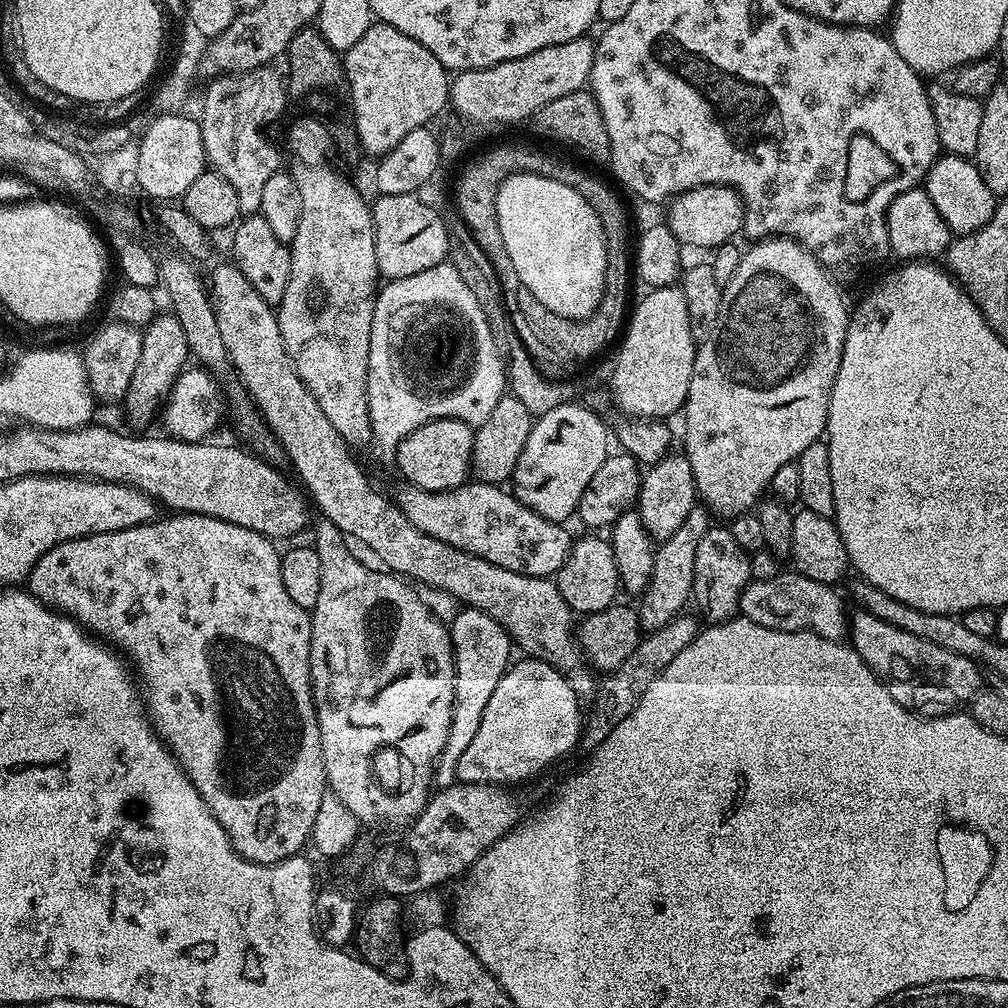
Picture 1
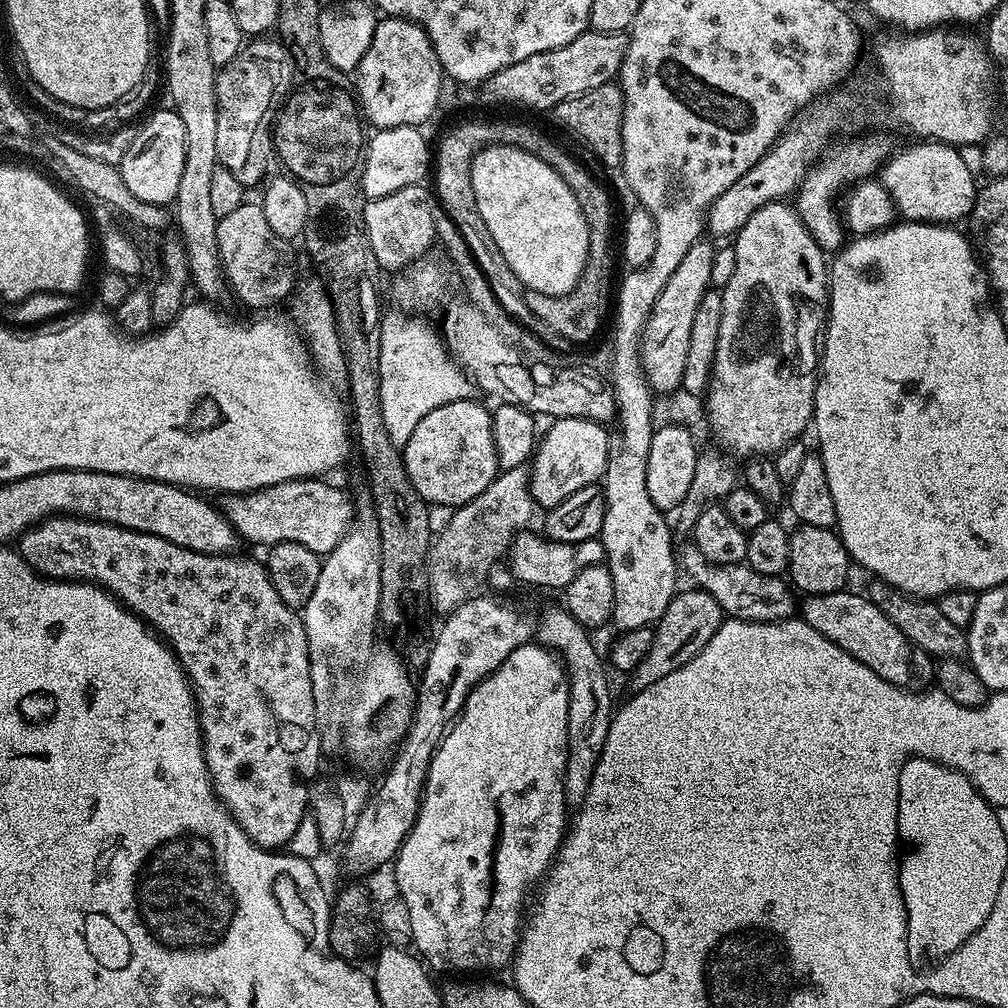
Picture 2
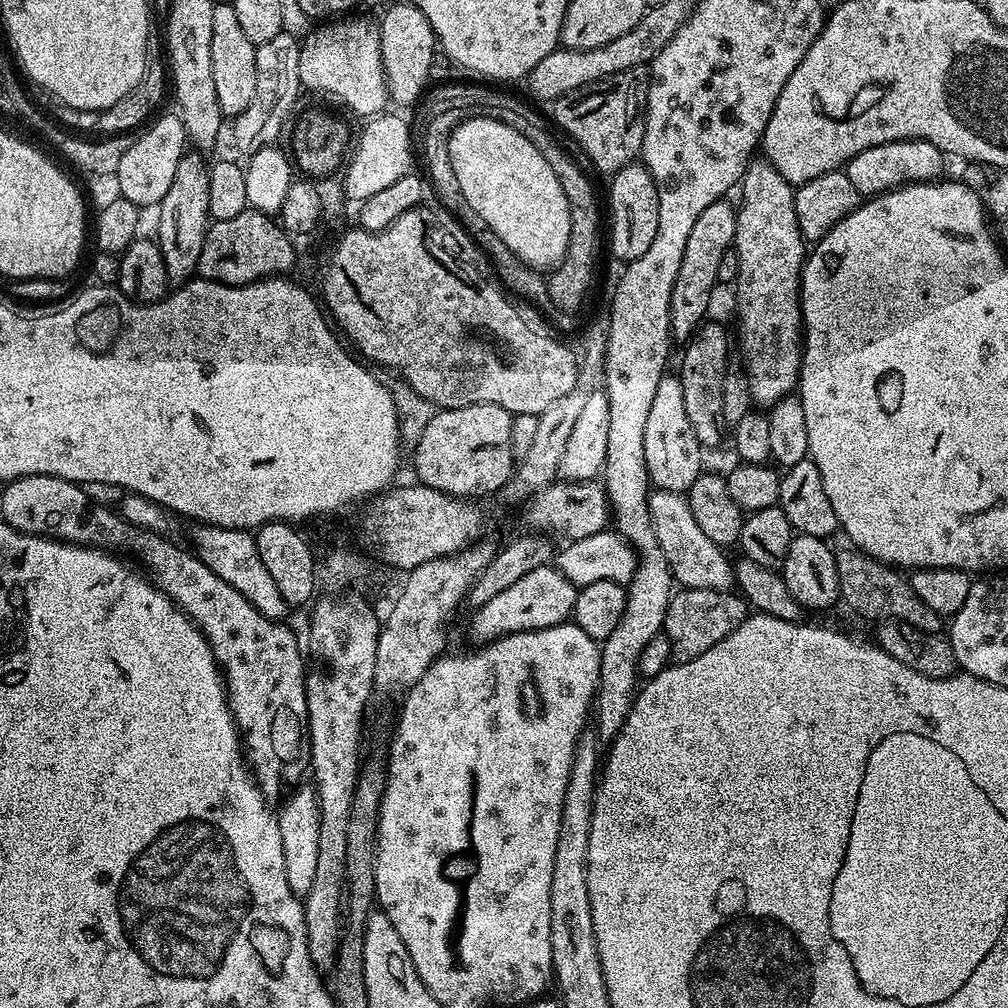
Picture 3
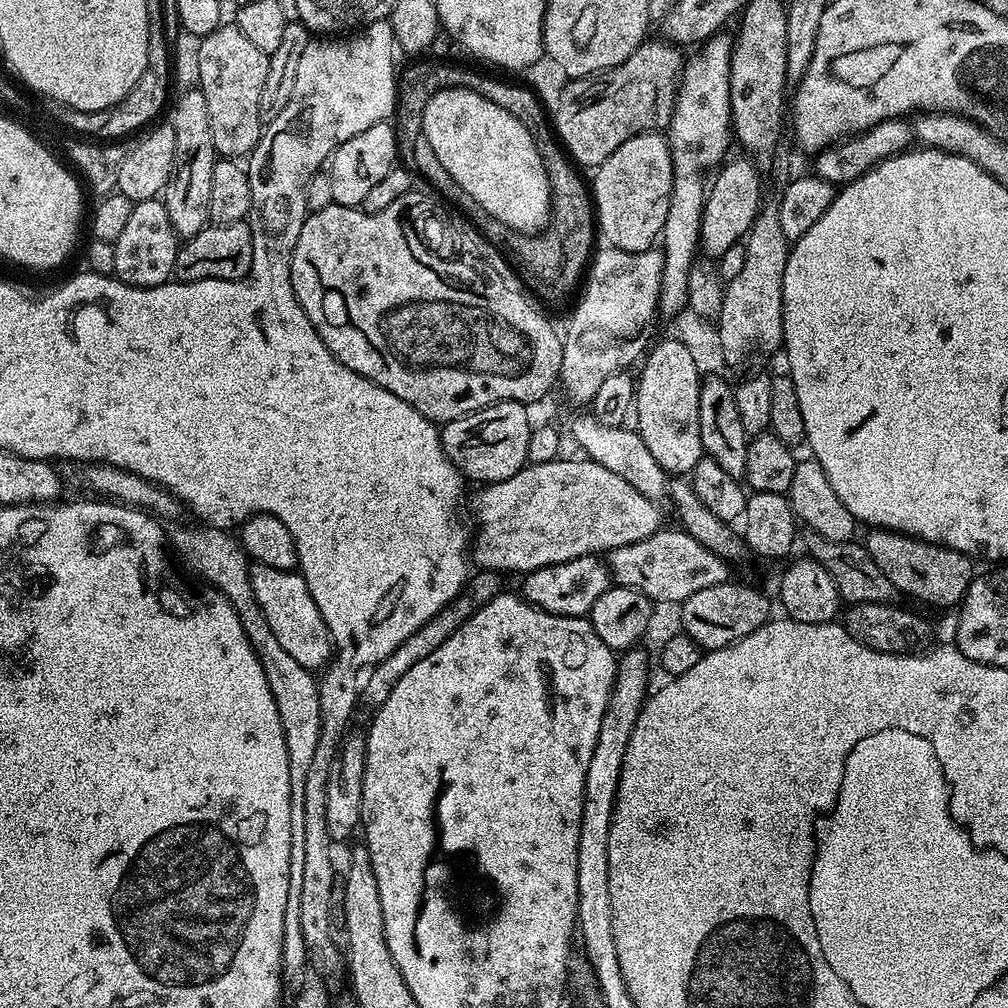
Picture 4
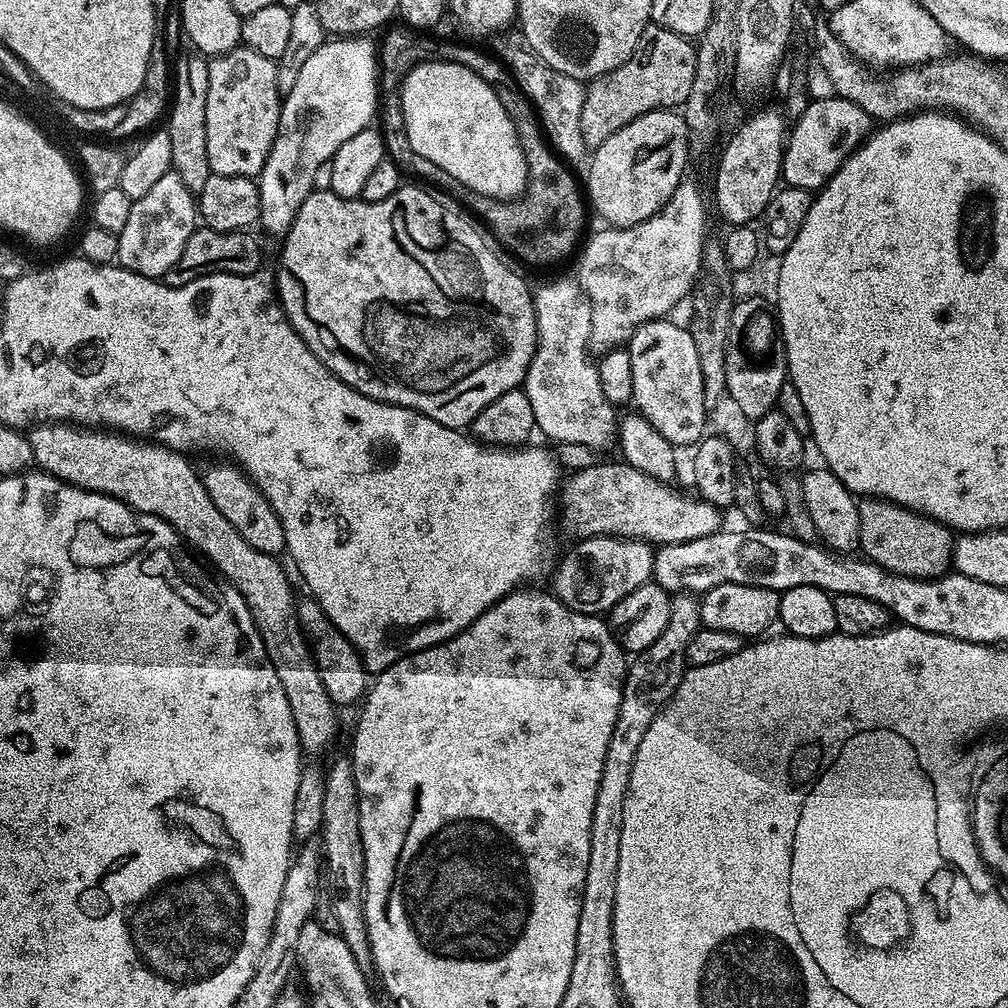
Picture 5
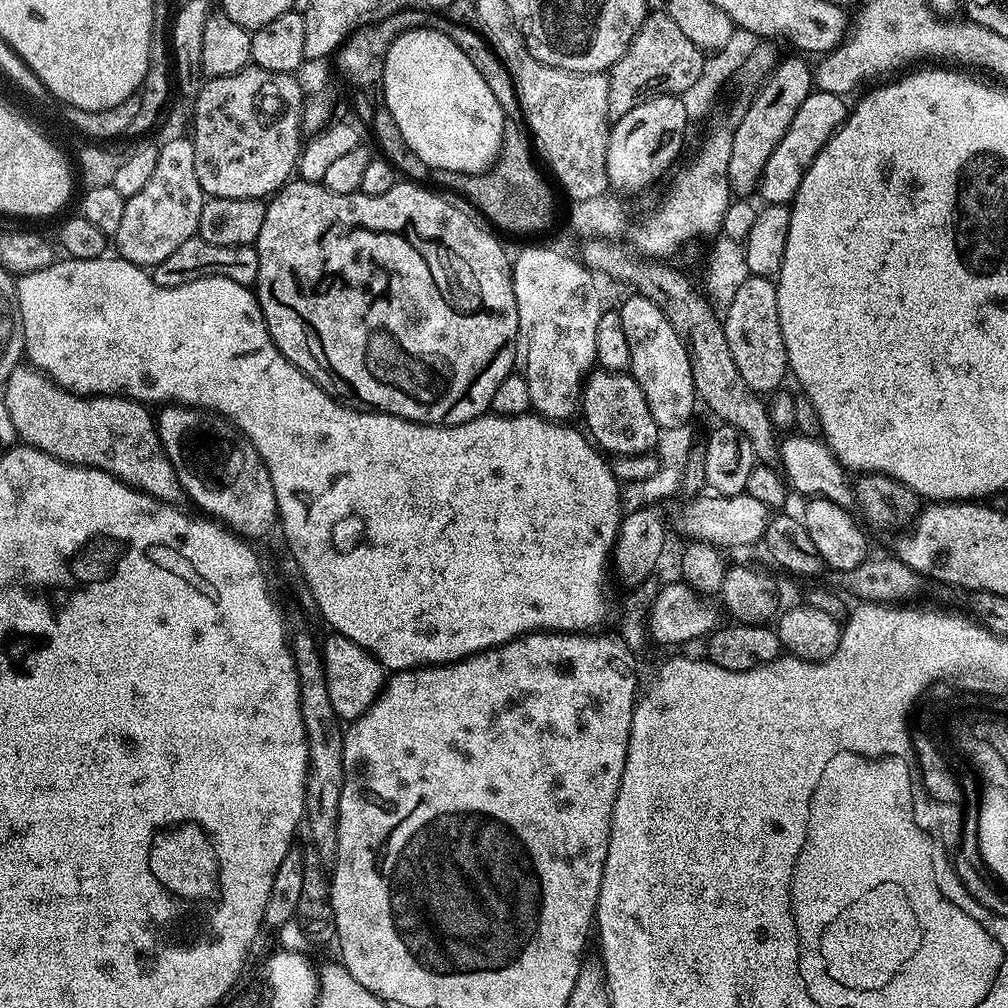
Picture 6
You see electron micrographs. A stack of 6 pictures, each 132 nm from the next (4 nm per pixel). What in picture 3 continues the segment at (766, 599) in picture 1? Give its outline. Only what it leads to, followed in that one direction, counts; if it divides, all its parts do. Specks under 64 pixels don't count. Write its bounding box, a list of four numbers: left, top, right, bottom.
[649,488,735,591]

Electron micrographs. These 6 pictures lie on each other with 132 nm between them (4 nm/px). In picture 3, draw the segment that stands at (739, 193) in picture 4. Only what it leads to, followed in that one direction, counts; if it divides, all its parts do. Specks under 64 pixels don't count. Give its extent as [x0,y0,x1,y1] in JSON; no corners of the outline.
[670,199,737,341]

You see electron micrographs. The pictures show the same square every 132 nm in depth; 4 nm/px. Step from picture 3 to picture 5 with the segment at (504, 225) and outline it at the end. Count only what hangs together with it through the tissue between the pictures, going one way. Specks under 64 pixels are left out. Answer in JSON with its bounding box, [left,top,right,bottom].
[400,59,528,200]

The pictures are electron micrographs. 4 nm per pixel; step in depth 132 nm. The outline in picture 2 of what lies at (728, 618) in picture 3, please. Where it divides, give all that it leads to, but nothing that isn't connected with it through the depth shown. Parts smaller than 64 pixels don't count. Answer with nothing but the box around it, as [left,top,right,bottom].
[630,586,726,693]

